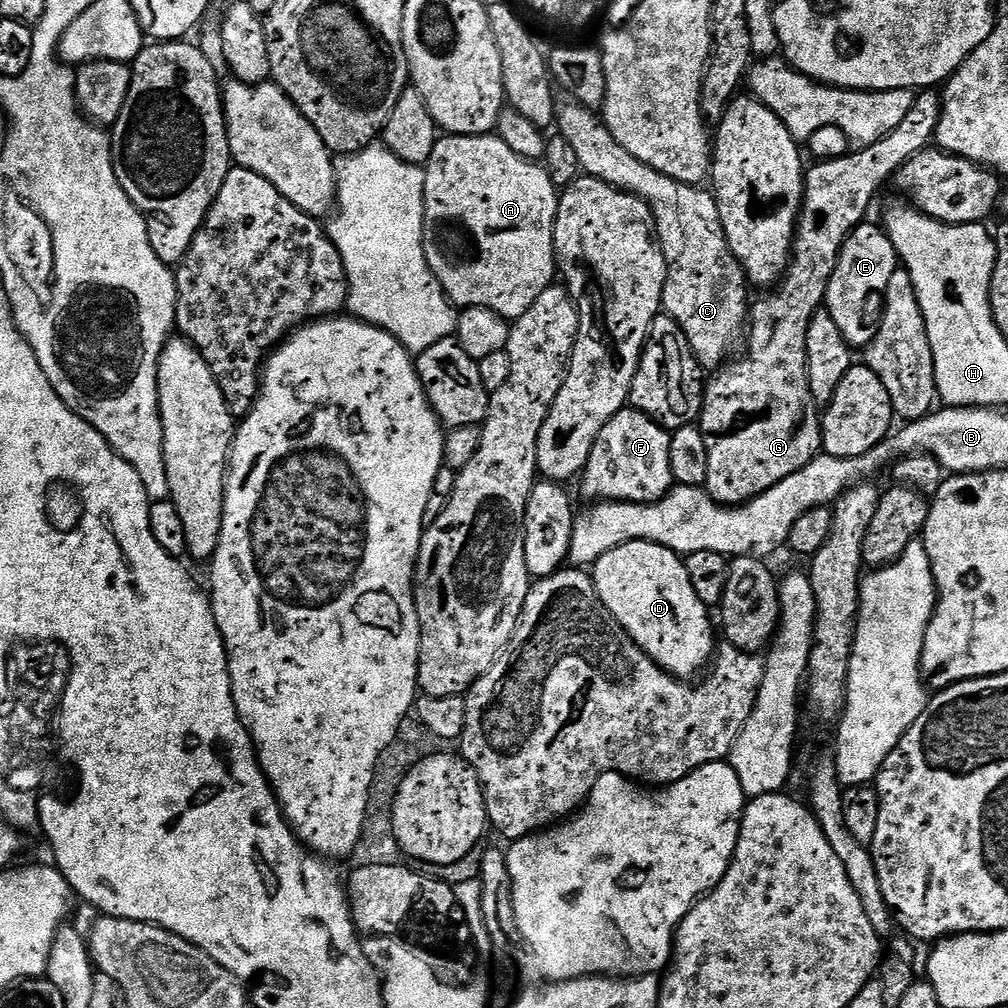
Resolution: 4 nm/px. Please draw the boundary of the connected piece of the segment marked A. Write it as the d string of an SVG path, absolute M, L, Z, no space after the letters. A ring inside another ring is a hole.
M444 134L439 137L434 146L434 154L428 160L424 168L424 210L426 213L426 224L429 229L436 228L436 252L431 253L430 263L432 273L440 280L440 285L444 288L444 293L452 301L457 309L465 308L489 308L503 316L505 320L514 322L530 306L534 306L534 298L542 294L542 290L553 287L554 281L558 276L558 265L556 262L556 243L554 242L554 230L556 229L556 211L560 205L560 196L554 182L548 177L548 170L539 163L523 160L506 142L502 142L499 136L489 134L487 136L454 136ZM464 232L464 240L468 243L468 248L472 253L463 260L458 253L452 249L452 236L460 236Z

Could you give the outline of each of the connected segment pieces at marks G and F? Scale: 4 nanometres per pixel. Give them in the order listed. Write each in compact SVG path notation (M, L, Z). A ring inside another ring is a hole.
M921 91L910 114L906 114L906 118L902 118L902 123L895 130L890 130L886 138L874 142L869 148L849 151L847 156L837 160L821 160L813 163L807 169L804 177L804 203L800 205L796 238L792 241L792 258L779 285L780 292L769 291L764 294L769 296L764 296L757 304L755 301L751 305L750 335L747 337L748 357L738 361L737 364L729 363L721 367L713 375L717 376L707 381L704 390L704 404L700 408L698 427L702 434L702 442L706 442L708 459L706 491L716 503L725 506L747 504L756 496L773 488L778 482L782 482L782 478L790 478L790 474L802 470L802 466L815 460L821 451L822 420L810 394L806 362L806 330L814 314L821 311L825 303L828 283L834 274L840 251L843 250L848 235L859 224L865 223L867 216L864 215L867 214L876 191L887 180L889 183L898 169L910 158L914 158L914 154L924 151L935 141L941 103L941 97L935 91Z
M625 406L598 434L582 473L584 496L588 502L656 504L674 487L670 470L669 429L660 427L645 412Z

